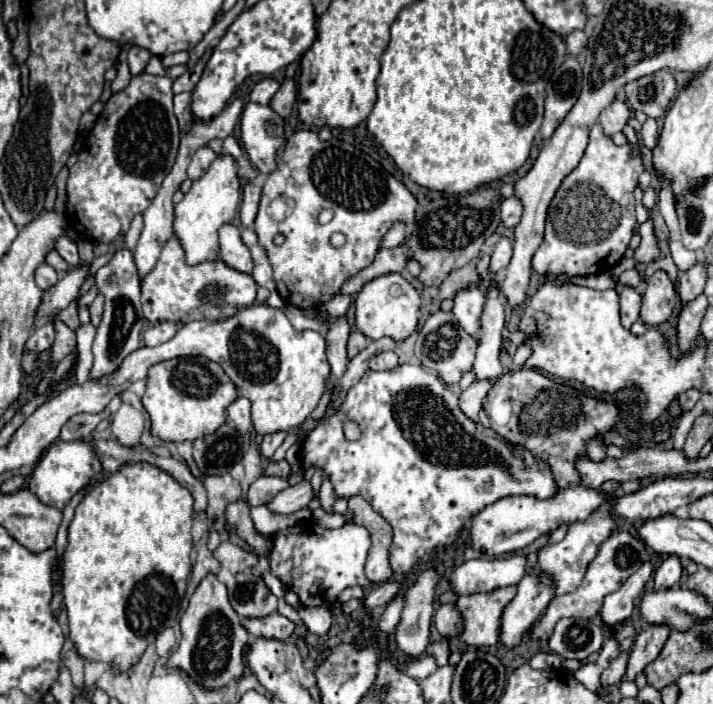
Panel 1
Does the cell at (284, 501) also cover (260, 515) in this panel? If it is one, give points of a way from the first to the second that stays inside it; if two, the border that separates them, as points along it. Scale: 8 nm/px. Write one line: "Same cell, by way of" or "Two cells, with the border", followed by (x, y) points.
Two cells, with the border (268, 505), (269, 510), (284, 515), (292, 514), (293, 512), (298, 512), (299, 510), (308, 509)

